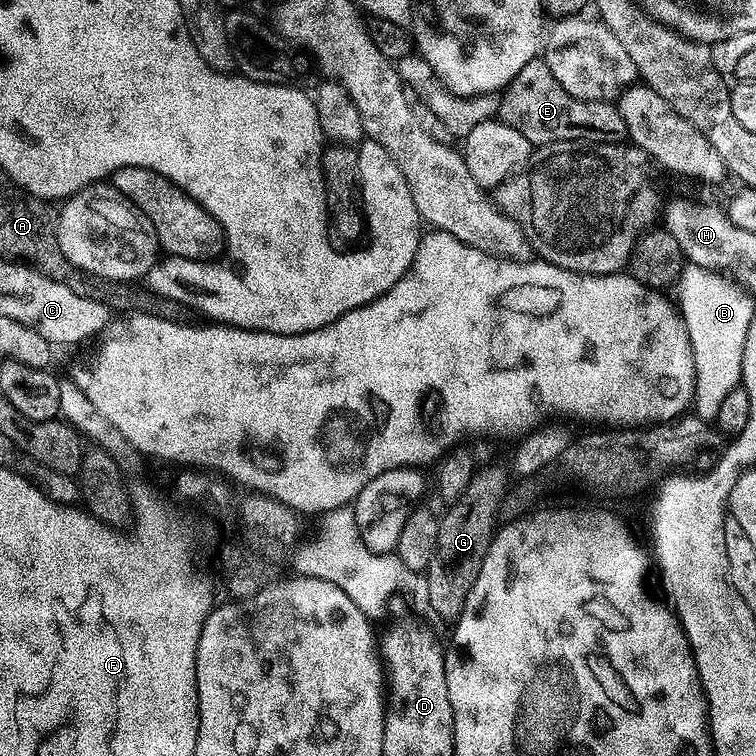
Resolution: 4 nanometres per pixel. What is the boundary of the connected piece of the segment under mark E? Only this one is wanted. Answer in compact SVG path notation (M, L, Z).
M542 58L526 62L500 98L498 119L506 126L514 126L533 146L559 140L584 140L587 144L622 144L628 140L626 122L615 103L574 98L574 94L562 90L558 78L550 74L550 66Z

